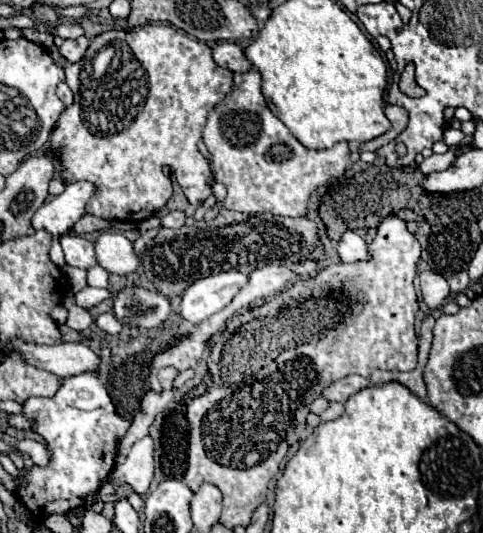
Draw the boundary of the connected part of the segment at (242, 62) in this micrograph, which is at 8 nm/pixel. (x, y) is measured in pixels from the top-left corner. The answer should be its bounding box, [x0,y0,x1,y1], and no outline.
[213,41,251,73]

